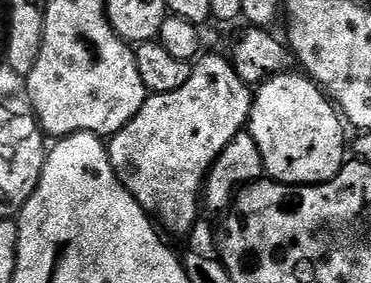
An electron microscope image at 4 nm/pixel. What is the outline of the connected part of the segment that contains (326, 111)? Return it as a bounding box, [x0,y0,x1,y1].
[248,73,347,187]

